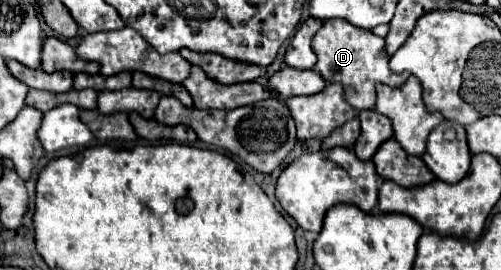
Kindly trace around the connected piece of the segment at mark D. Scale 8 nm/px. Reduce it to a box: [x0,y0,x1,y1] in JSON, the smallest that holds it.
[313,21,407,111]

